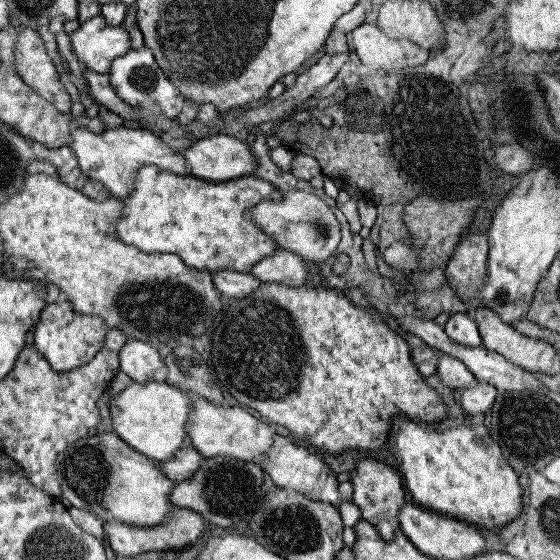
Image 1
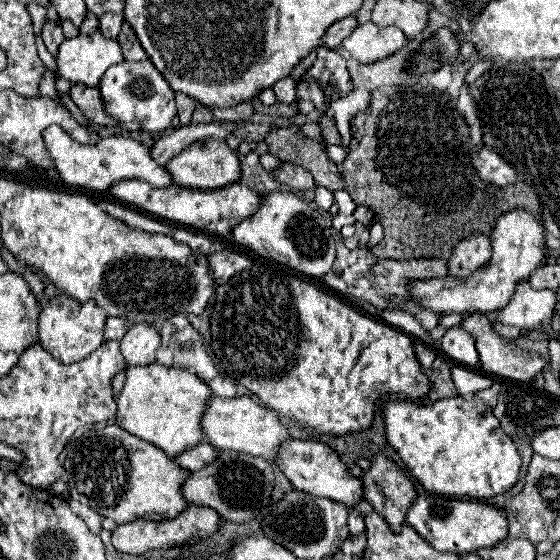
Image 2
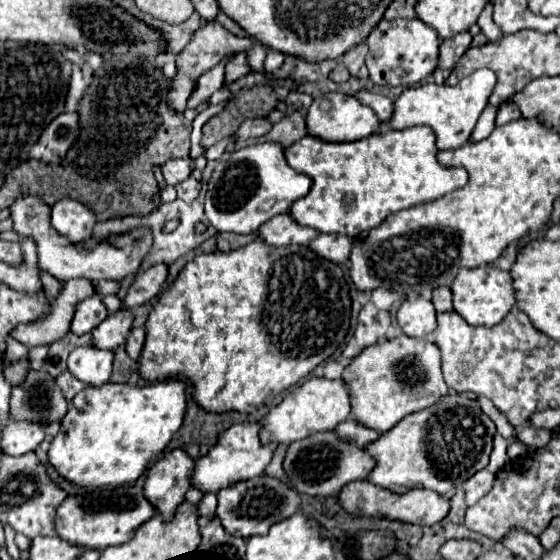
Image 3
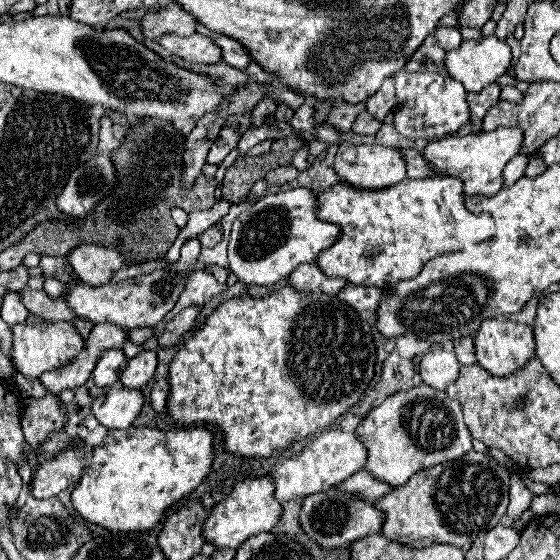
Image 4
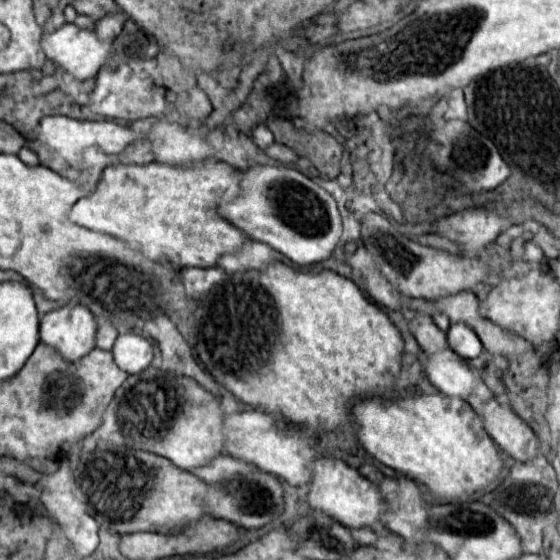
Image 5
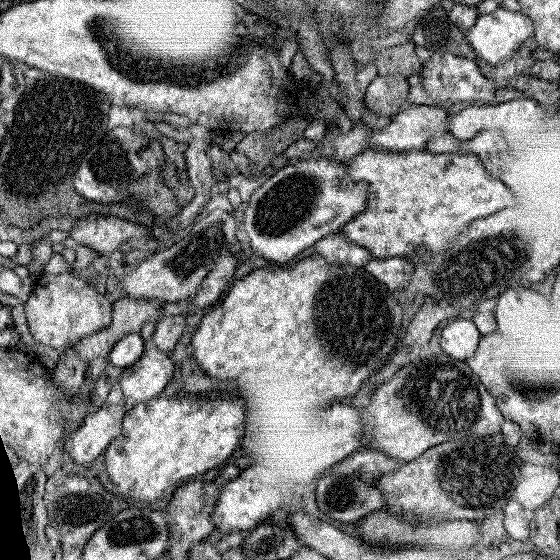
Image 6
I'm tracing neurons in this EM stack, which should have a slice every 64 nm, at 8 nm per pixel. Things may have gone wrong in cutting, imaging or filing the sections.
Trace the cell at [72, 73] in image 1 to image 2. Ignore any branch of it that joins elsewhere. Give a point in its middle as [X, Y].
[51, 36]

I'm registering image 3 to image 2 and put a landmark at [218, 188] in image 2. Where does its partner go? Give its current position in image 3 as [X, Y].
[321, 144]

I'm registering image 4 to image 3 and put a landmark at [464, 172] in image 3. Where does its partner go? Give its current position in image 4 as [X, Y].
[486, 225]

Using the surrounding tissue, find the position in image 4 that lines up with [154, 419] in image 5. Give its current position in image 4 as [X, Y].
[422, 435]

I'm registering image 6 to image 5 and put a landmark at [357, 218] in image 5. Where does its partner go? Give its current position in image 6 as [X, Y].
[225, 220]

